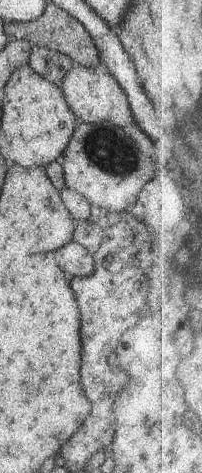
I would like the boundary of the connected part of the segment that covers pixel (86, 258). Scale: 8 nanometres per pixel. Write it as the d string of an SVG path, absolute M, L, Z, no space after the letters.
M74 241L57 249L54 257L68 278L87 276L93 271L96 260L94 252Z

